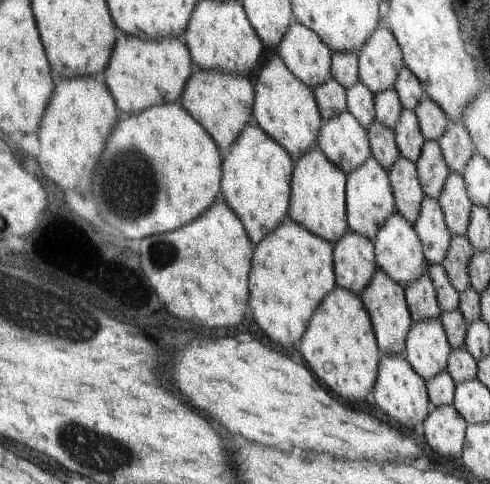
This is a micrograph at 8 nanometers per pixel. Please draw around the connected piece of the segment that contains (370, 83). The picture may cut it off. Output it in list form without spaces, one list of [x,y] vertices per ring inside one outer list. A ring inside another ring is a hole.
[[[379,26],[360,50],[360,82],[371,92],[395,89],[404,66],[402,48],[392,30]]]

